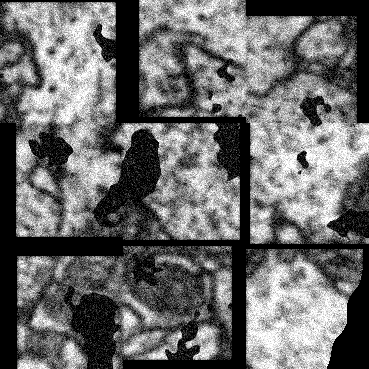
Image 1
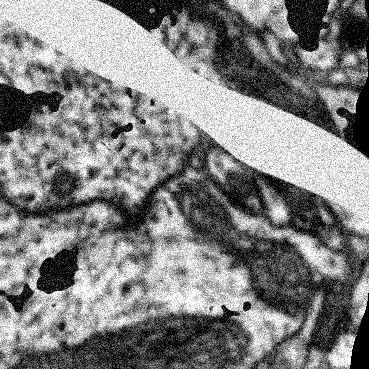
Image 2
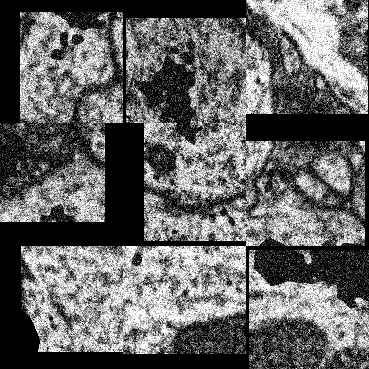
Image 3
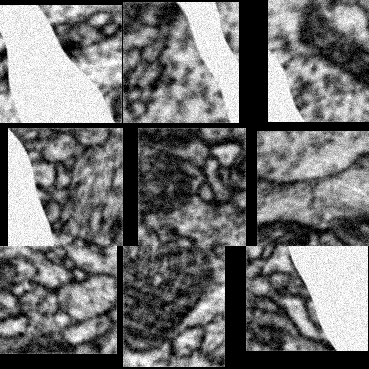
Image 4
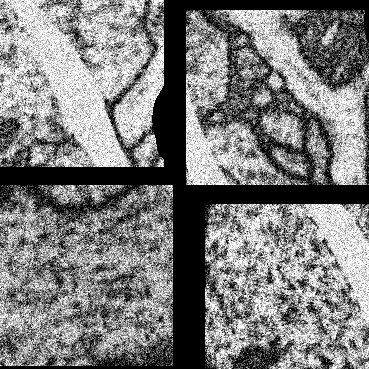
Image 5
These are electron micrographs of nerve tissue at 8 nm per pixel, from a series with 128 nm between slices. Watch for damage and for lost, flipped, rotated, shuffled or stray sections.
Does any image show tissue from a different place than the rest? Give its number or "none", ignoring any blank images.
4

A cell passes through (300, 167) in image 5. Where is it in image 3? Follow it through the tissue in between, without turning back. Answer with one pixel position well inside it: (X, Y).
(307, 183)

